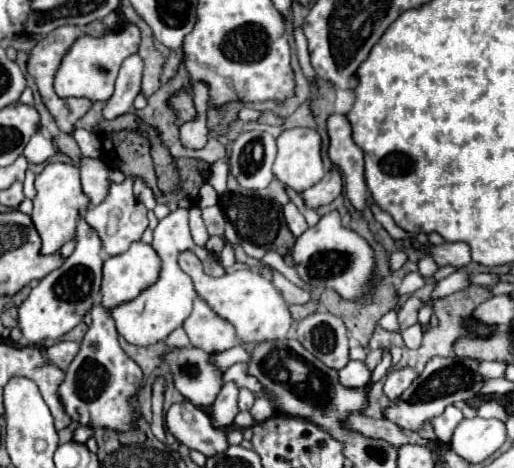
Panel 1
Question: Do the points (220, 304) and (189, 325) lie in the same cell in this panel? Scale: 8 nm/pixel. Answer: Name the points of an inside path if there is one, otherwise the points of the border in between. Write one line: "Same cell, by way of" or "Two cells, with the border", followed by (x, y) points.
Two cells, with the border (199, 296), (210, 306), (213, 314), (229, 321), (233, 325), (233, 330), (235, 330), (236, 337), (241, 341), (241, 344)

